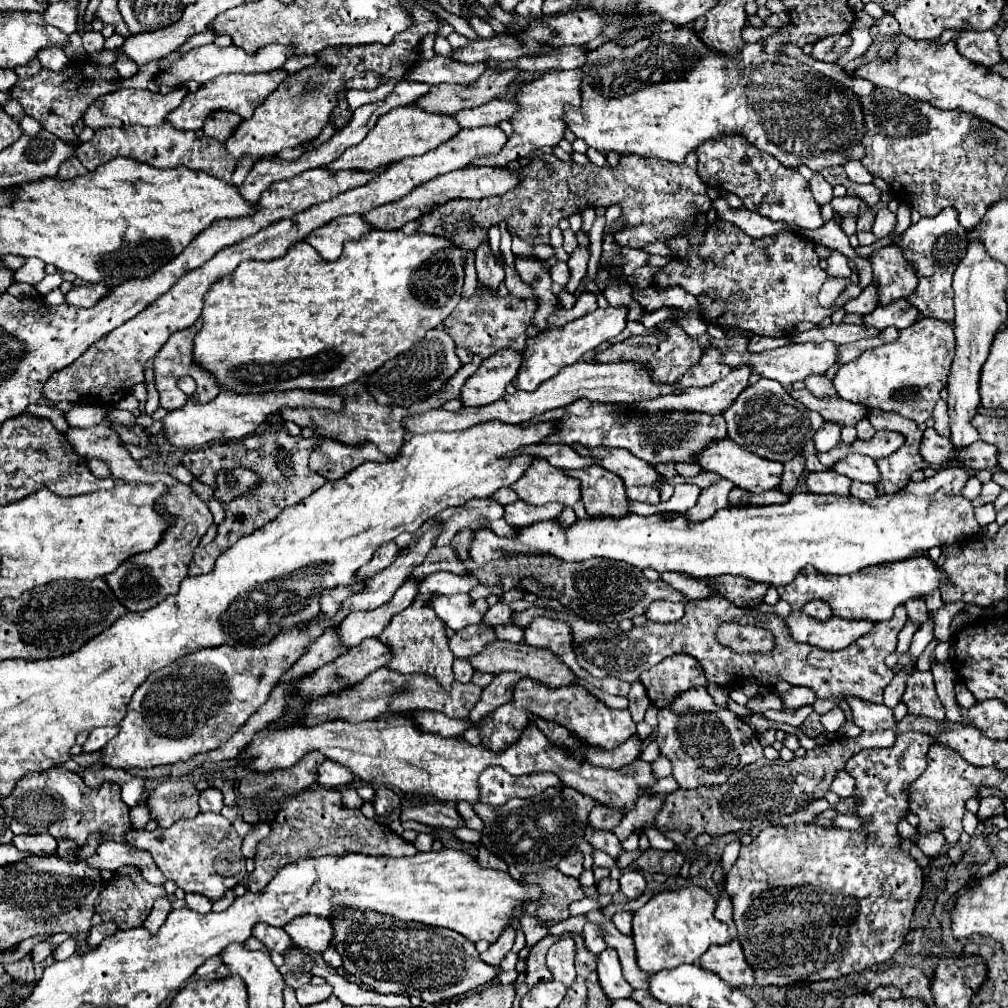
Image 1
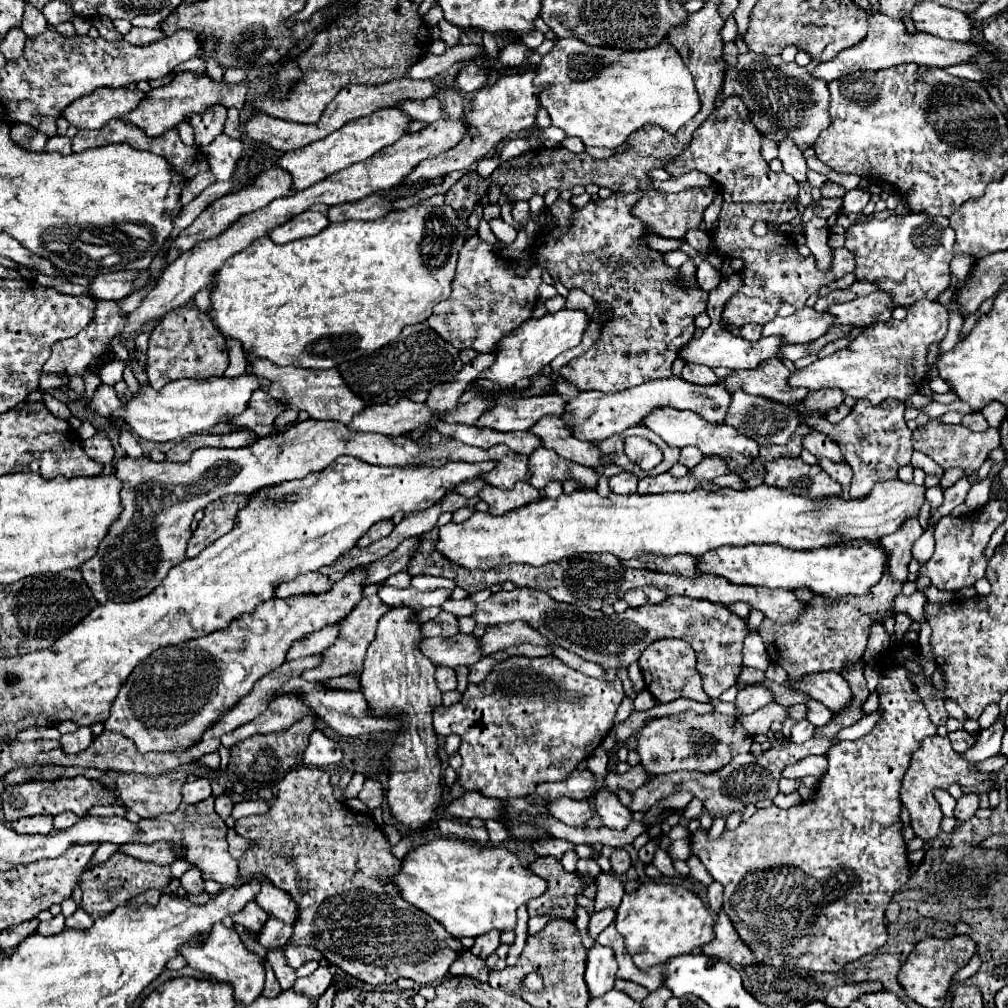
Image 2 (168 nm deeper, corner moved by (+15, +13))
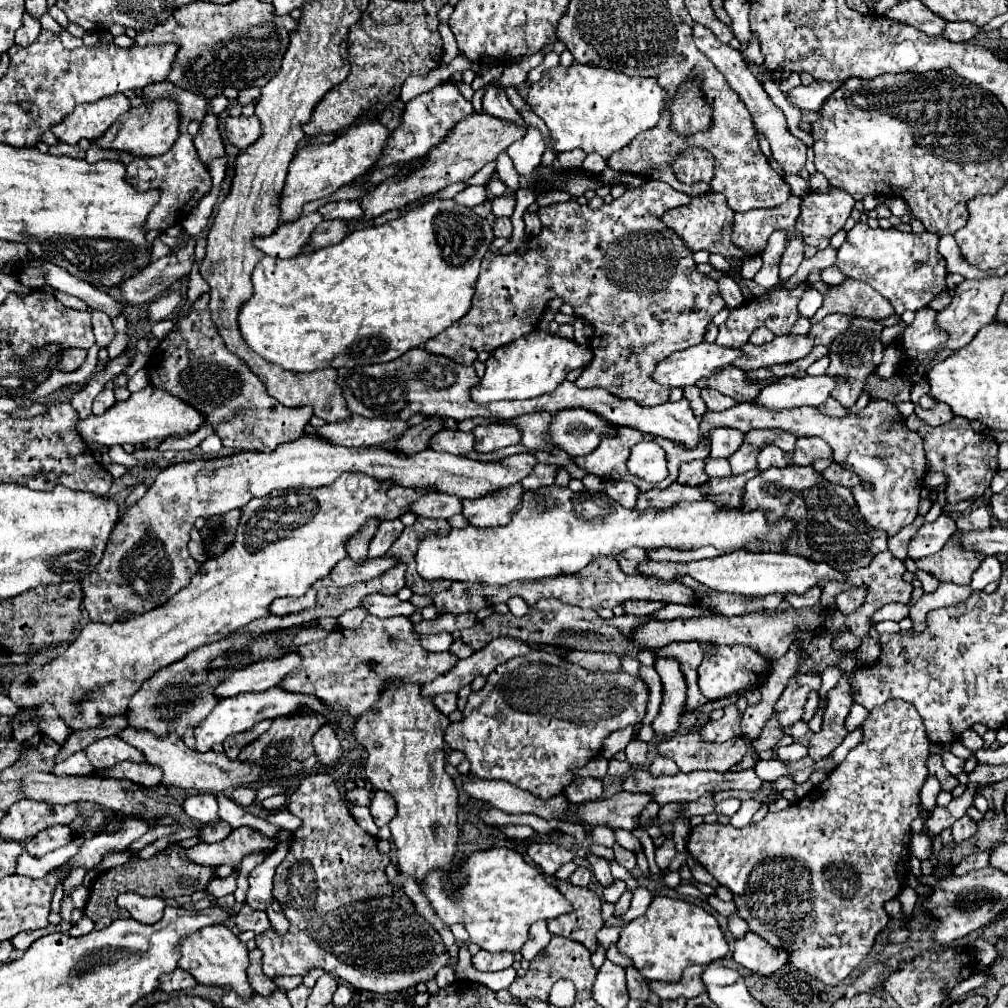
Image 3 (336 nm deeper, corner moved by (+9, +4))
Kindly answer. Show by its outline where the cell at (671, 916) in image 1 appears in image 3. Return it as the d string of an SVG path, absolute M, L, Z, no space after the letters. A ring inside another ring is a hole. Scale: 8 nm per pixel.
M654 896L646 914L634 918L622 928L616 946L620 954L632 960L634 968L646 980L664 982L680 982L688 966L708 966L710 962L716 962L728 954L728 942L716 918L696 904L670 896Z

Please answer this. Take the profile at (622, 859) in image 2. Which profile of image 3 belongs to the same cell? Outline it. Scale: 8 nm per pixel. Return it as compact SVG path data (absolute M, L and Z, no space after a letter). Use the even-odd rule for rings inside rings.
M614 844L612 850L614 850L614 854L616 854L614 860L616 860L620 866L624 866L626 870L634 870L634 866L636 866L636 854L624 850L624 848L618 846L618 844Z

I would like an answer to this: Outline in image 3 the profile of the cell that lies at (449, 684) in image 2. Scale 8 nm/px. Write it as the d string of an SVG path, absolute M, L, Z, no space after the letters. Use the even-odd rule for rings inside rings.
M438 694L434 696L434 702L432 702L442 714L450 714L456 710L456 694Z

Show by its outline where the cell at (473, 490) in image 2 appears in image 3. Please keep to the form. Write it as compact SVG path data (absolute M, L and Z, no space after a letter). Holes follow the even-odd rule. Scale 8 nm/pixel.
M430 492L430 494L424 494L422 498L418 498L416 502L412 502L408 510L414 512L416 516L444 518L444 520L448 520L450 516L462 512L462 500L454 498L450 494Z

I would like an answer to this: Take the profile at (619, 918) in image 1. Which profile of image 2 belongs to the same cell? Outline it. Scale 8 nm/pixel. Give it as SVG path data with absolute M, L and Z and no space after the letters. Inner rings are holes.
M602 873L596 879L598 885L598 893L594 899L594 909L602 911L602 909L616 909L624 897L624 883L620 877L612 877L610 873Z

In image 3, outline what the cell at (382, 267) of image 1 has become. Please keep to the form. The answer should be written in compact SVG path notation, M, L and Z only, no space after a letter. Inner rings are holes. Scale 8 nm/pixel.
M432 198L382 226L356 230L328 250L298 254L290 260L264 256L252 272L254 296L238 316L242 338L256 354L292 372L390 362L436 338L468 314L480 262L492 240L492 226L472 208L456 200Z

